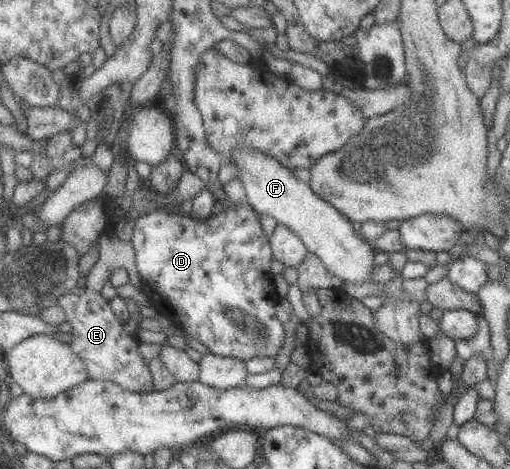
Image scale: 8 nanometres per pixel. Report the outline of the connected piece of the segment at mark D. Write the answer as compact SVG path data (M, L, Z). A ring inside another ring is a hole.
M229 202L222 208L217 209L212 216L205 220L194 218L190 214L172 215L164 212L161 208L157 208L151 213L140 215L136 218L130 242L135 251L135 267L137 268L138 275L140 275L142 287L148 293L149 298L153 300L154 307L164 313L176 328L185 331L190 338L200 341L208 349L208 353L246 361L251 357L275 356L280 351L285 340L285 333L282 324L280 324L280 321L274 315L274 307L276 307L278 295L273 291L271 284L273 273L268 270L273 257L271 255L269 240L266 240L266 236L262 233L262 228L258 222L258 213L254 212L250 206L241 207L239 204L234 205Z

